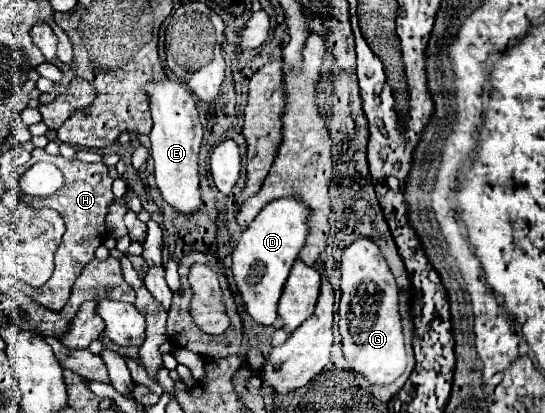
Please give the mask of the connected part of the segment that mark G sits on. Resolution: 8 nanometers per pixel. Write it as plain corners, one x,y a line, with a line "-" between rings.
360,237
348,245
340,261
340,335
348,371
360,373
370,385
390,385
406,369
402,321
398,313
398,285
378,245

